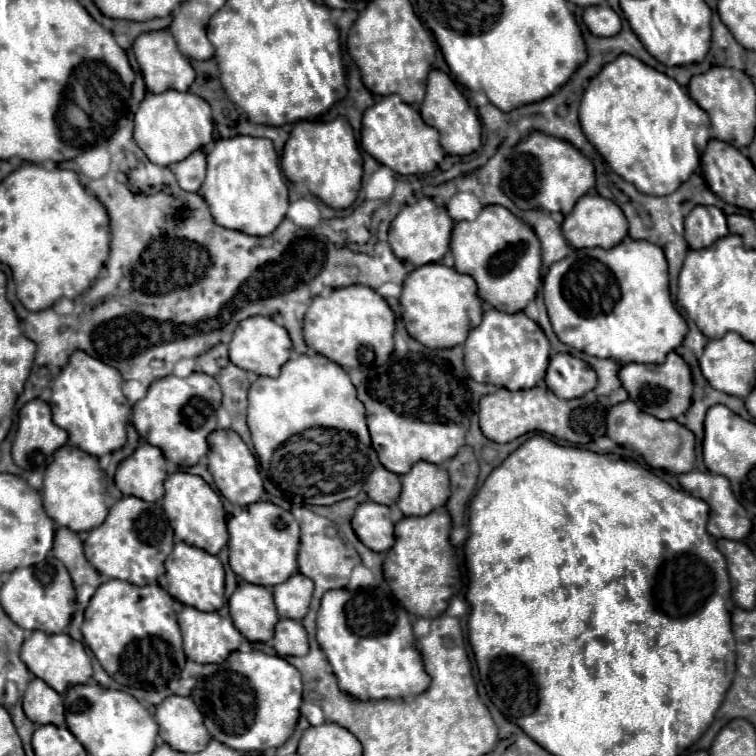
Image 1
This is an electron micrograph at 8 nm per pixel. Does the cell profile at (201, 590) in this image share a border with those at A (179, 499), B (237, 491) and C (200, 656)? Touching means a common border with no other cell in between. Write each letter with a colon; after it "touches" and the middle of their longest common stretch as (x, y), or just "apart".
A: touches (196, 547)
B: apart
C: touches (196, 607)

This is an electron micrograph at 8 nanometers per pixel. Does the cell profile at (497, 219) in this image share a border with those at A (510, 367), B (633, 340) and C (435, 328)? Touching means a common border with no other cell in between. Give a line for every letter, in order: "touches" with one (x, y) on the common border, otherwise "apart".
A: touches (505, 311)
B: touches (541, 283)
C: touches (472, 279)

